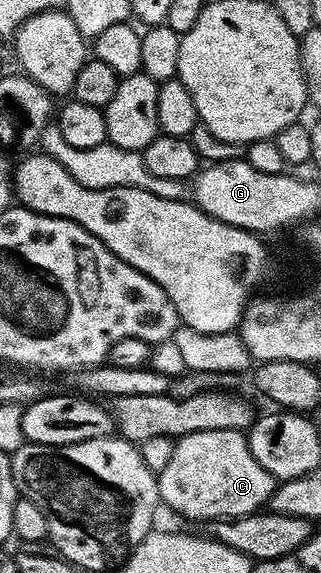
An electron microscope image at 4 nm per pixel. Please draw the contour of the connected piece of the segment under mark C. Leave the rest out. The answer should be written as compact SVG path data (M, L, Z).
M197 431L178 438L169 467L157 480L162 504L196 523L258 513L277 488L275 478L253 459L246 436L237 431Z

